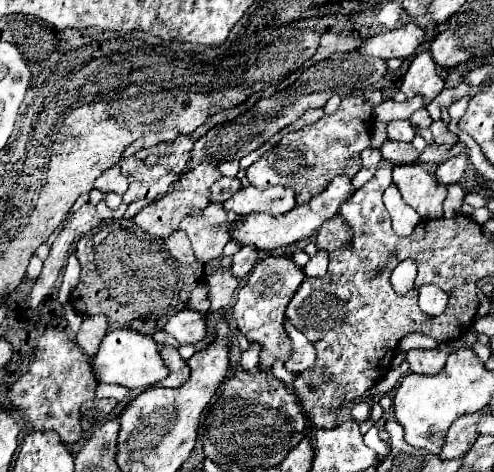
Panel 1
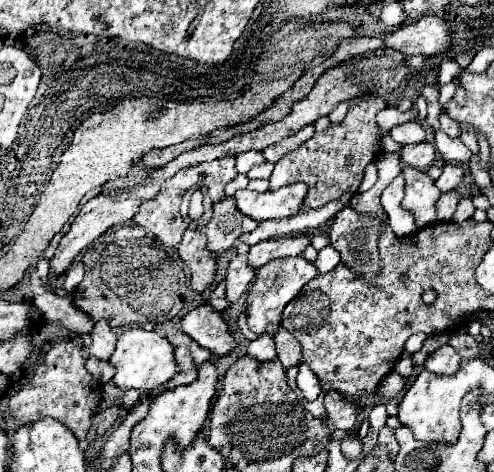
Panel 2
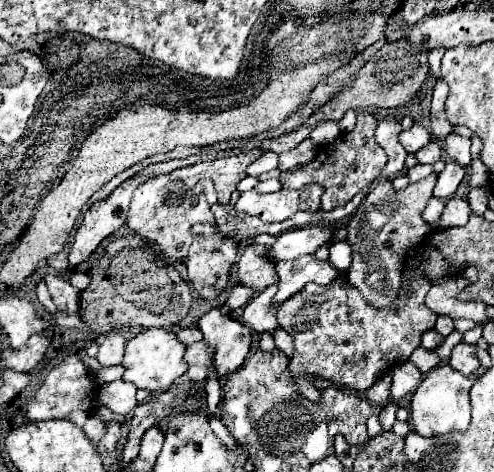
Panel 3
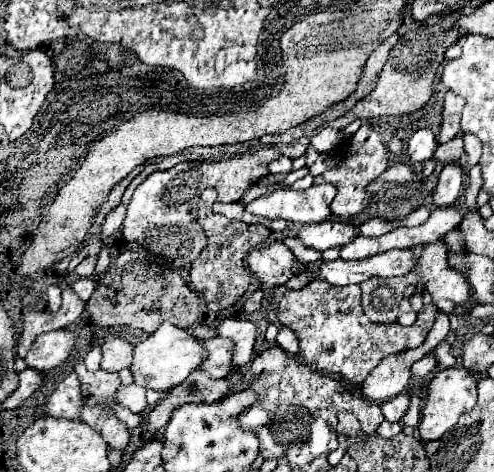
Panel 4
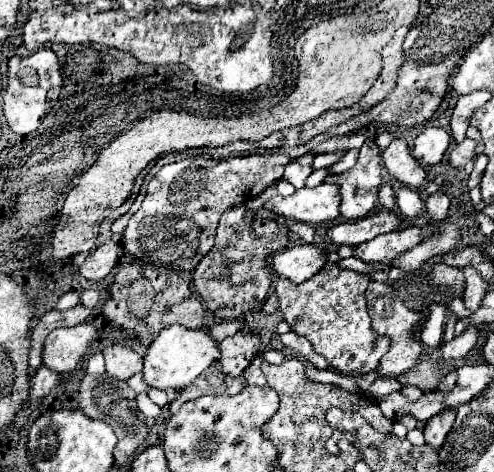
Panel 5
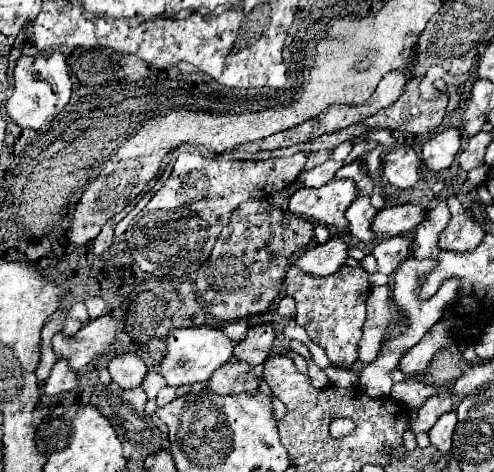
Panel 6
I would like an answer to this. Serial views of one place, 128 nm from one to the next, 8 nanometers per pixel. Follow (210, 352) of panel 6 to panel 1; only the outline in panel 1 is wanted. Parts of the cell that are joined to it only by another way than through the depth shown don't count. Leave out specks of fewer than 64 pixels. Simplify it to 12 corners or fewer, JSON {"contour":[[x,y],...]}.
{"contour":[[112,330],[92,356],[98,382],[146,390],[168,376],[158,344]]}

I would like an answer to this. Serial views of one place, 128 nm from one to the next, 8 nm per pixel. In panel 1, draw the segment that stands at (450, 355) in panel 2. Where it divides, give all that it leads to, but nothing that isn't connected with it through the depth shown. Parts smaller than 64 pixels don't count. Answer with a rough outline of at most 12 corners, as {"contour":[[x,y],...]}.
{"contour":[[408,350],[406,362],[414,374],[436,374],[446,352]]}

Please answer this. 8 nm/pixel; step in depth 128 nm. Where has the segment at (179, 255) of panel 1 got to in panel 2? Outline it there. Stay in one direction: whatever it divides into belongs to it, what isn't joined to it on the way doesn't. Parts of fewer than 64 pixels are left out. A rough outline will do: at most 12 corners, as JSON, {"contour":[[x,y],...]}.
{"contour":[[186,230],[178,254],[192,272],[192,288],[204,292],[216,272],[198,230]]}

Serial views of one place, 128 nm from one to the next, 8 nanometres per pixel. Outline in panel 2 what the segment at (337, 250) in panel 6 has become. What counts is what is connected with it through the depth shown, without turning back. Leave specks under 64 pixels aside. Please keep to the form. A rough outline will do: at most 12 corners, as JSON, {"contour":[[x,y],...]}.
{"contour":[[246,256],[226,270],[226,300],[236,302],[254,278]]}

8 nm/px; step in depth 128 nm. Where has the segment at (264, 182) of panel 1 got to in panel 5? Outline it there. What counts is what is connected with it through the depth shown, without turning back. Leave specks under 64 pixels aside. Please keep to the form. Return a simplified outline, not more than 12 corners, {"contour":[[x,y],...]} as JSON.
{"contour":[[374,138],[354,168],[328,176],[340,186],[340,214],[364,218],[382,186],[382,152]]}

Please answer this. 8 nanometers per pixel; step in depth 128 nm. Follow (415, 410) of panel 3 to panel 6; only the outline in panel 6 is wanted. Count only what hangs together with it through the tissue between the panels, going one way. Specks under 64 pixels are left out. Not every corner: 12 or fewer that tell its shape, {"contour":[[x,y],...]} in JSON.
{"contour":[[442,414],[428,432],[440,452],[452,446],[456,414]]}

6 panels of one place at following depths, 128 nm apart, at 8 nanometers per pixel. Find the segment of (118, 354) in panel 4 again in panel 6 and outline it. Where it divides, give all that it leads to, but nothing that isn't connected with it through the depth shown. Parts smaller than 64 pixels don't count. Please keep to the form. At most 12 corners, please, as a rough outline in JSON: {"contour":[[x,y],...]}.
{"contour":[[120,354],[108,362],[120,388],[136,388],[148,372],[136,354]]}

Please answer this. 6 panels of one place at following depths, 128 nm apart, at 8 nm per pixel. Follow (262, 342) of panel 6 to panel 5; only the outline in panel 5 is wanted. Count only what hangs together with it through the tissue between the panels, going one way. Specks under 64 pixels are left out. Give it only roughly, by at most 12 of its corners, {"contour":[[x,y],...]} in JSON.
{"contour":[[254,332],[218,342],[218,364],[226,376],[240,376],[260,346]]}

